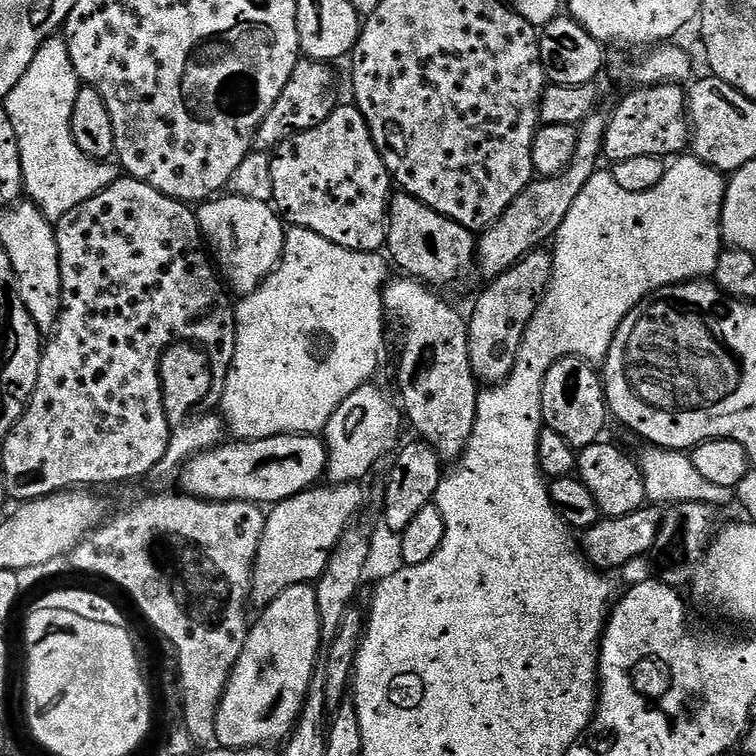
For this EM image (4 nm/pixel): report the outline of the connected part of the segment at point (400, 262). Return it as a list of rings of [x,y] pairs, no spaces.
[[[407,194],[392,197],[388,214],[387,255],[391,263],[401,268],[403,275],[415,278],[429,285],[452,284],[460,280],[468,271],[473,271],[476,259],[477,237],[466,226],[430,210],[418,198]]]

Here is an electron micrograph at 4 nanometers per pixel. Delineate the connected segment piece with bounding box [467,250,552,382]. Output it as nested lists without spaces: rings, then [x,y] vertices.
[[[548,250],[528,252],[517,264],[506,269],[501,276],[496,277],[487,285],[488,289],[476,300],[472,308],[472,316],[468,321],[468,345],[470,346],[470,362],[472,372],[480,382],[499,382],[514,370],[514,362],[518,358],[518,350],[522,346],[522,338],[526,334],[526,326],[530,318],[536,313],[548,283],[552,277],[552,253]]]

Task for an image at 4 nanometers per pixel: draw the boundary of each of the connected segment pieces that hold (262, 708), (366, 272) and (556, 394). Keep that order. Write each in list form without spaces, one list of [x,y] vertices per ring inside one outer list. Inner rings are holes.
[[[311,583],[282,590],[274,602],[263,605],[261,612],[260,621],[248,629],[244,649],[218,706],[216,744],[225,750],[287,741],[308,697],[316,660],[322,656],[318,598]]]
[[[295,226],[287,229],[284,237],[284,256],[280,265],[264,279],[250,295],[243,297],[235,305],[236,310],[236,345],[234,358],[226,378],[226,390],[222,394],[219,411],[229,433],[233,432],[236,440],[261,440],[275,436],[311,436],[323,433],[330,422],[334,410],[354,394],[362,385],[369,383],[380,364],[380,347],[384,344],[384,310],[383,287],[390,279],[390,264],[380,252],[351,252],[349,248],[330,242],[330,238],[322,238],[322,234],[314,234],[314,230],[306,230]]]
[[[567,356],[550,366],[542,382],[543,427],[562,434],[562,438],[566,438],[566,442],[577,450],[597,443],[610,421],[601,373],[592,368],[595,367],[581,356]]]

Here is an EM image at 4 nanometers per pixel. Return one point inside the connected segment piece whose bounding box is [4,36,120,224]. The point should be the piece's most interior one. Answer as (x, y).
(57, 176)

